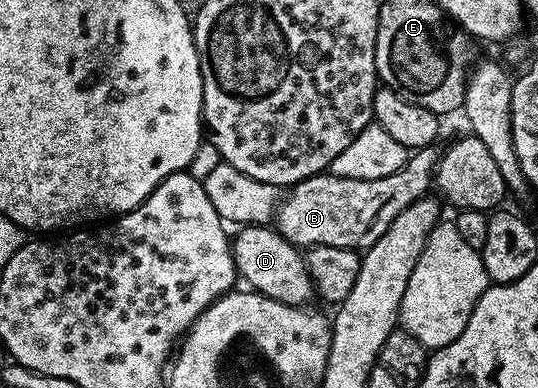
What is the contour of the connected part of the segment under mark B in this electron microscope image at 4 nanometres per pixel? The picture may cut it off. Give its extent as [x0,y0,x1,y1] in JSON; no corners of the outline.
[273,145,440,249]

